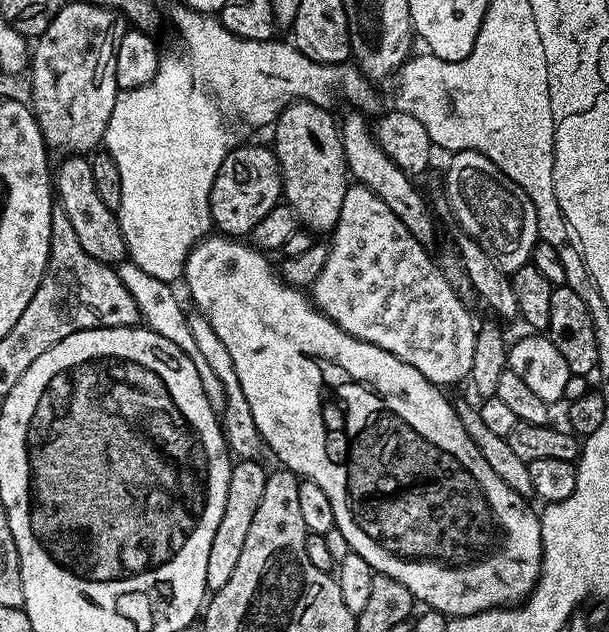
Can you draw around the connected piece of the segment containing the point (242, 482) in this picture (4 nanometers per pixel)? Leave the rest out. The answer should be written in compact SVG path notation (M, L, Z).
M236 459L231 465L229 474L229 490L225 490L225 511L221 514L221 522L217 526L217 534L213 534L213 542L209 546L209 558L205 565L205 582L208 593L214 594L229 582L233 575L241 550L245 547L245 537L249 535L249 525L253 522L253 514L257 514L257 505L265 491L268 469L259 465L258 459Z

